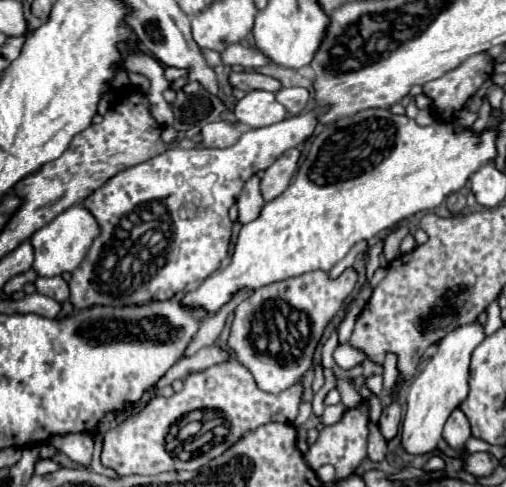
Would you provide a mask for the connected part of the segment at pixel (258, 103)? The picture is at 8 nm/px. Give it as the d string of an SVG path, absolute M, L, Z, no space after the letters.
M251 91L241 101L237 101L235 117L239 123L249 127L267 127L279 123L287 117L285 107L269 91Z

